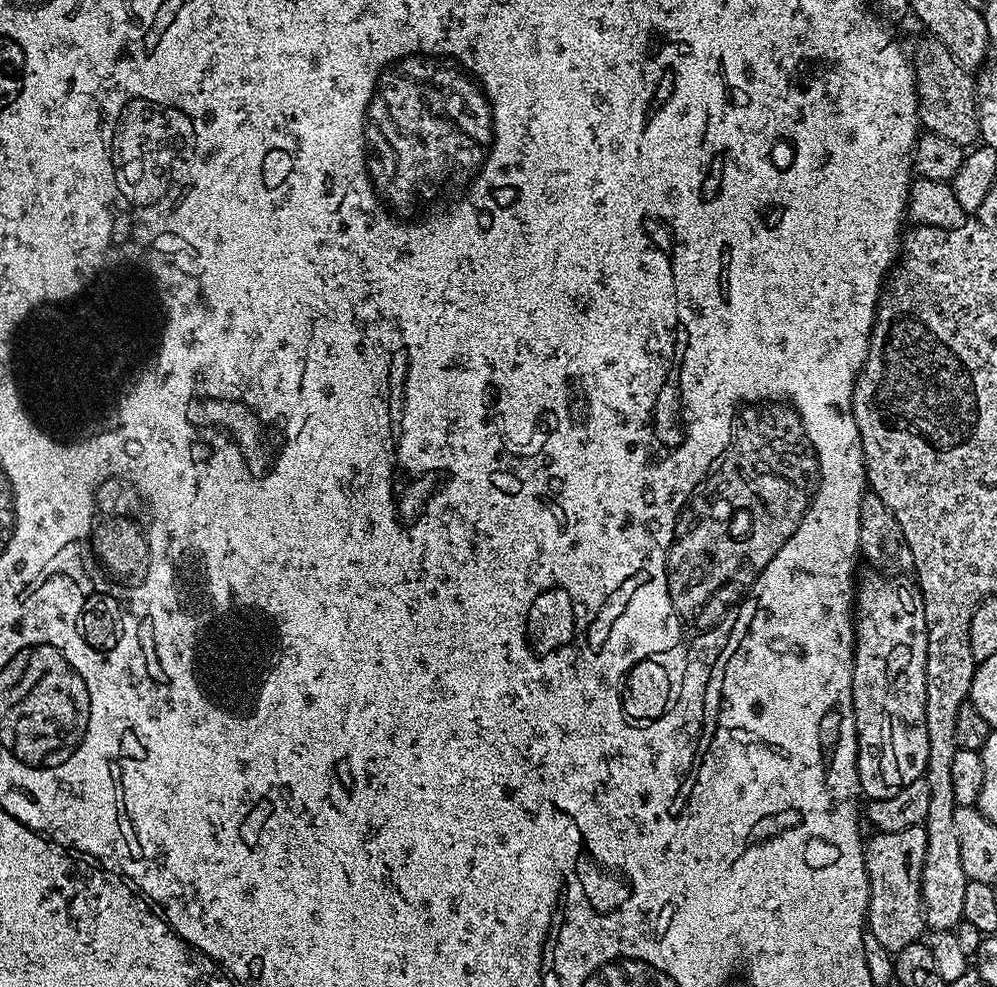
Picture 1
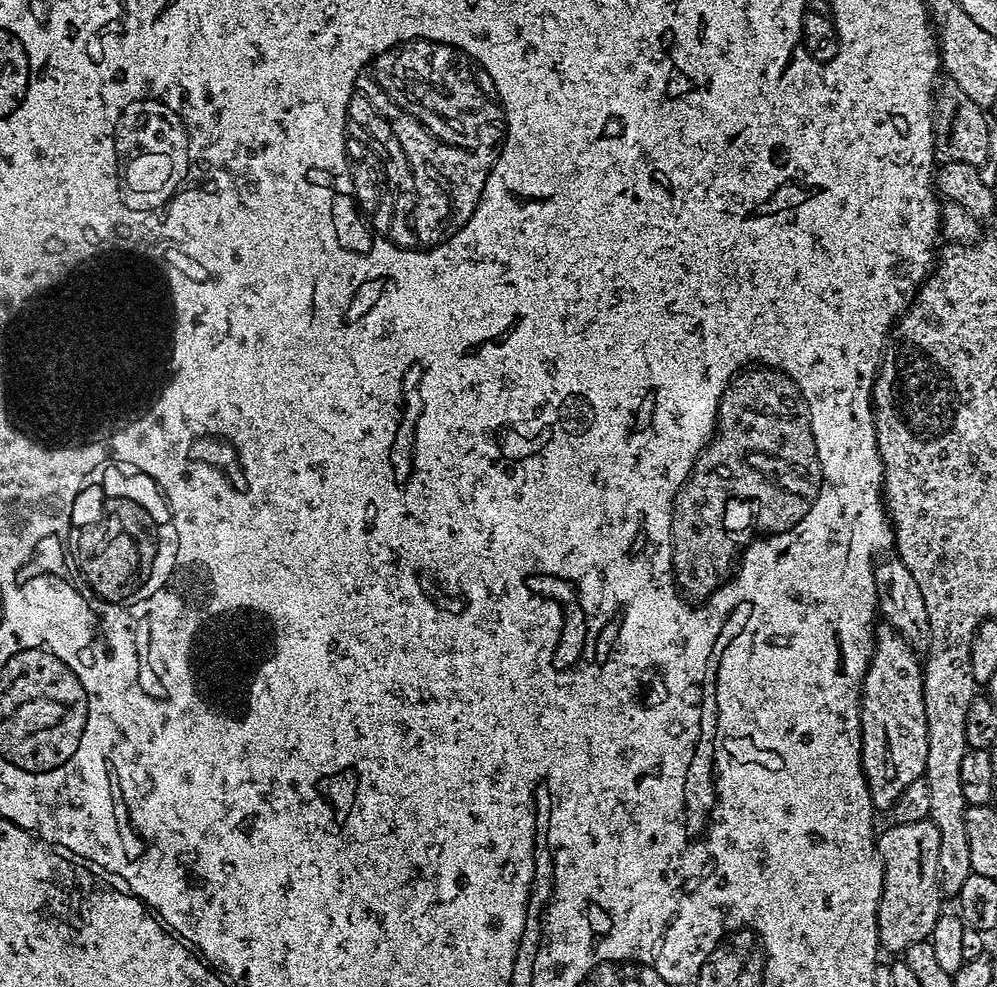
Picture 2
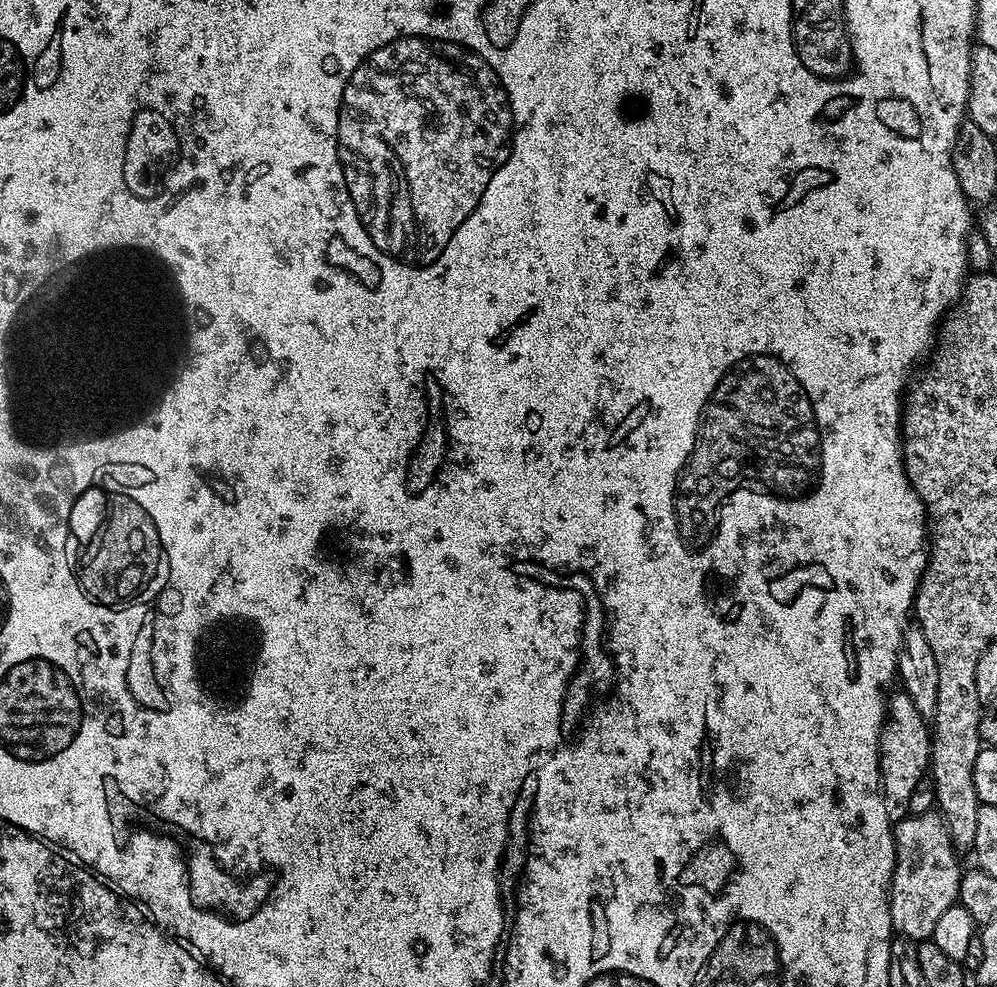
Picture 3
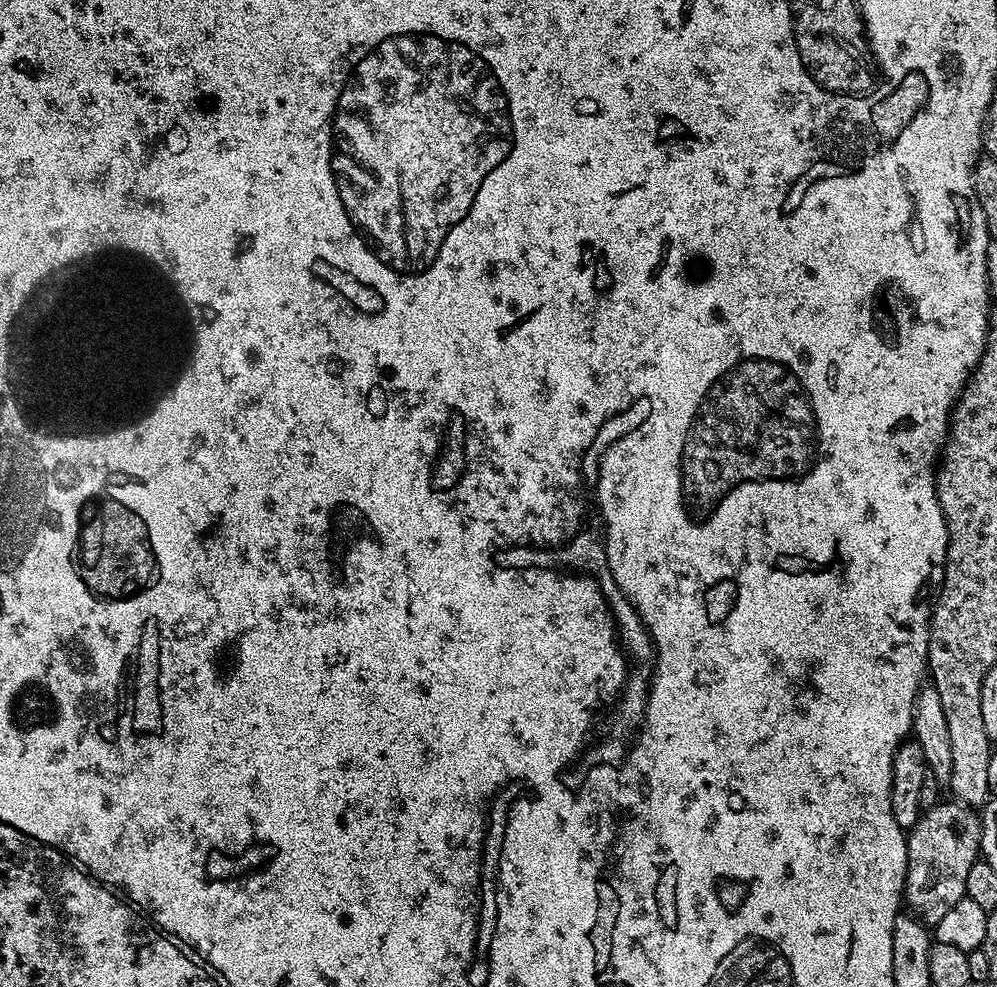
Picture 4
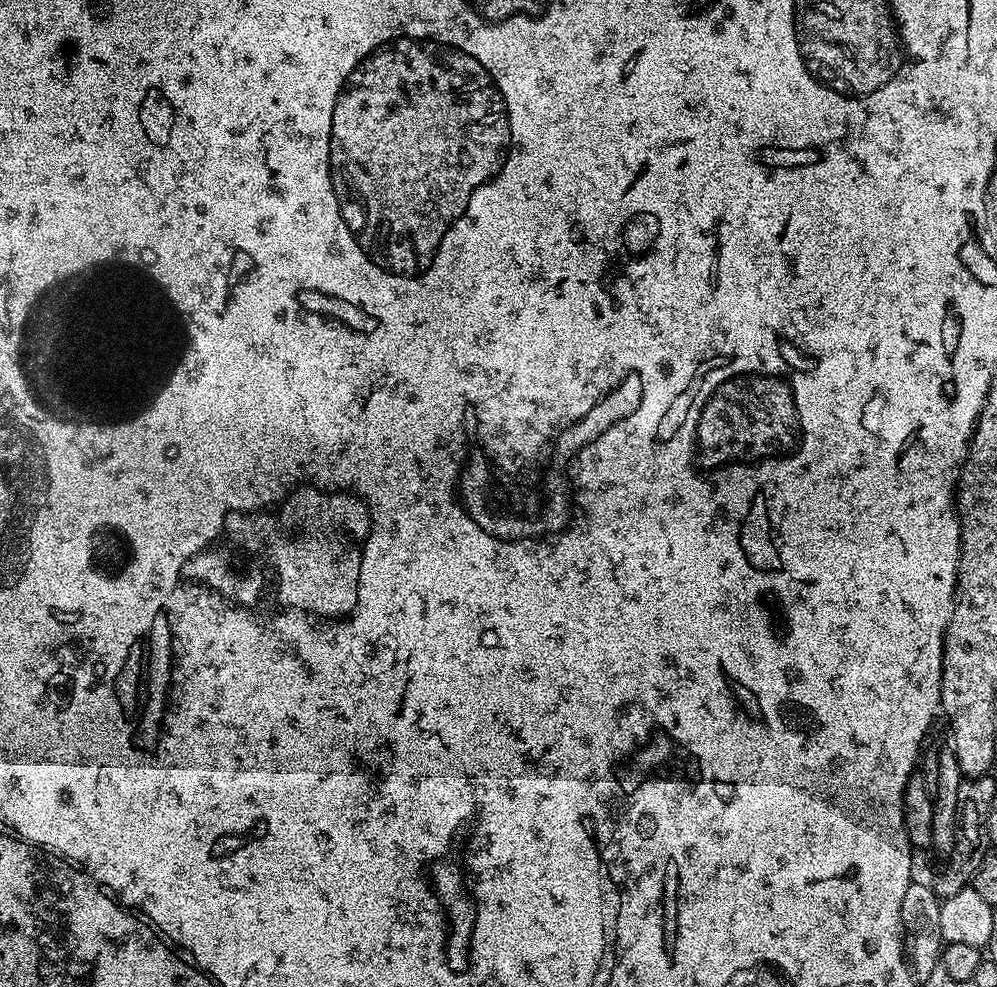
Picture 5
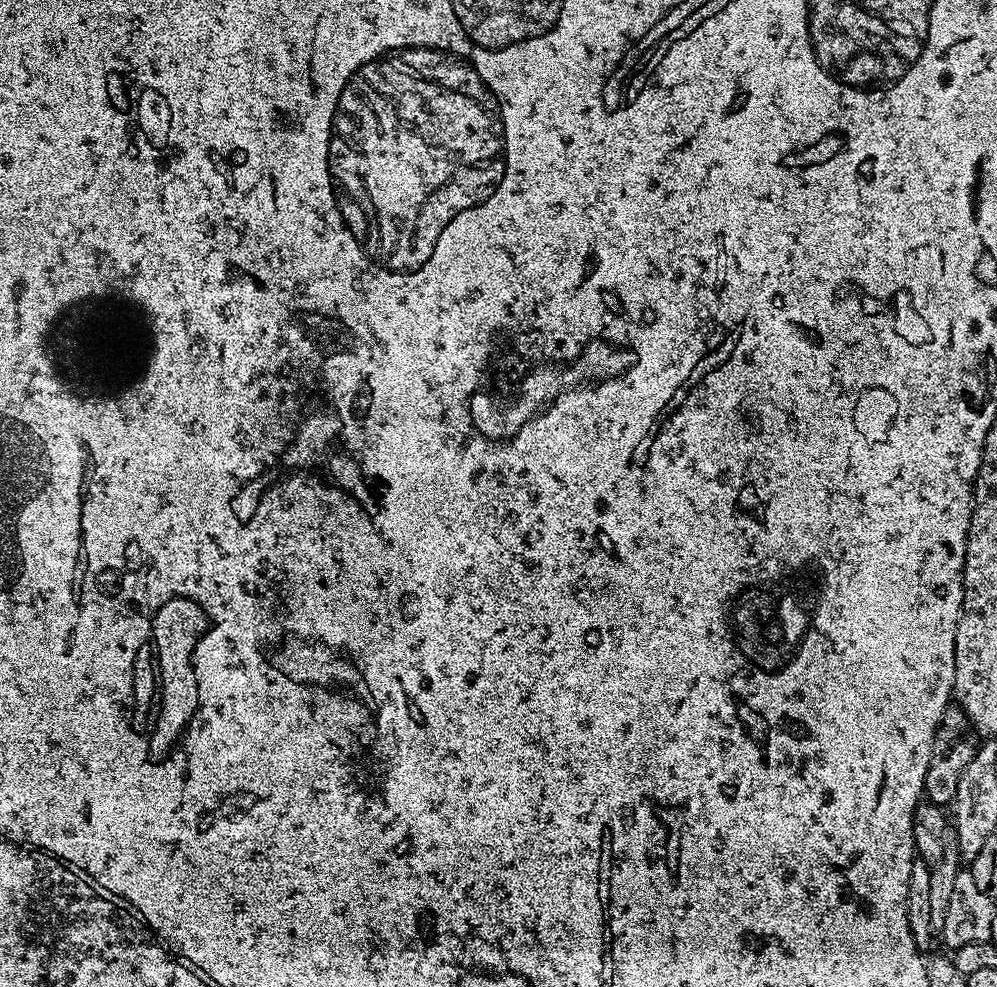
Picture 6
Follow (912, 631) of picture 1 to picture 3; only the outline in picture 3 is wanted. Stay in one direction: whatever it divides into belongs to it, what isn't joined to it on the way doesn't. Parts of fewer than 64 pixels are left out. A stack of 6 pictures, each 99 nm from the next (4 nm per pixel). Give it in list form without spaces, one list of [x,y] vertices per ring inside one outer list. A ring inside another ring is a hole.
[[[894,692],[887,701],[886,719],[880,731],[880,786],[884,789],[886,814],[895,822],[909,815],[910,794],[929,771],[932,738],[929,721],[918,712],[906,692]]]

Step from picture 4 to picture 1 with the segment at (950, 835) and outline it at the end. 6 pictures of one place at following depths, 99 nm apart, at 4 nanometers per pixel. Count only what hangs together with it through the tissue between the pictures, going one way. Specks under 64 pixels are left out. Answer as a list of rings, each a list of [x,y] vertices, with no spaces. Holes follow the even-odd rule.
[[[916,825],[894,833],[877,831],[873,836],[873,840],[869,839],[864,846],[866,874],[870,882],[866,928],[888,952],[895,954],[917,943],[923,937],[920,935],[926,932],[924,900],[920,896],[926,830]]]

